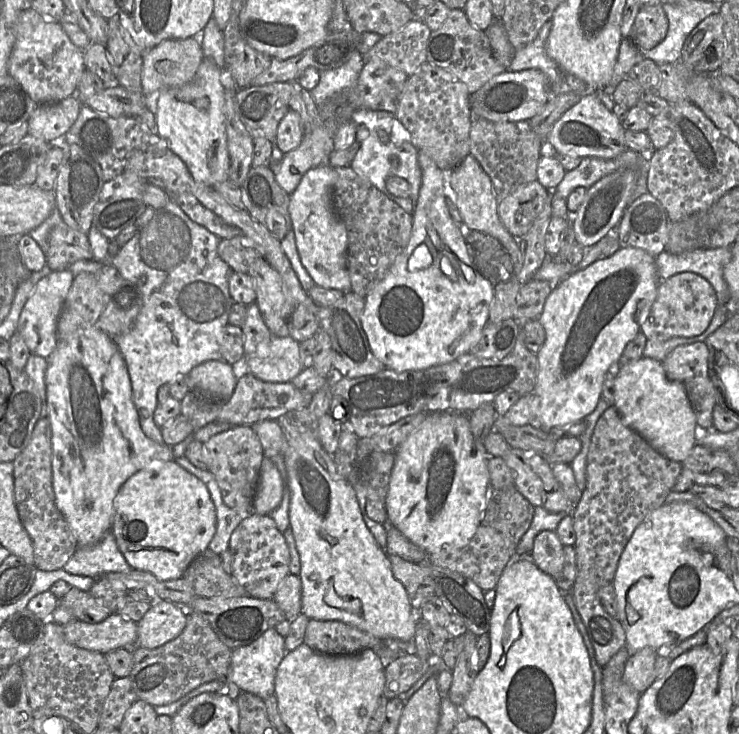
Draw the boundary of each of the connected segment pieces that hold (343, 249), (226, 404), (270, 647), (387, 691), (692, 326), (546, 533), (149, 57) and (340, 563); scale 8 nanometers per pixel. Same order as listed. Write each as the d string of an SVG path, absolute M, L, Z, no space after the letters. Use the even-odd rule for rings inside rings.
M329 164L309 169L290 194L289 213L301 263L315 285L346 293L351 291L347 270L348 235L333 206L332 190L336 179L337 173Z
M247 373L237 380L232 396L223 402L215 421L229 423L232 426L250 426L263 420L276 421L289 411L307 407L312 396L301 392L291 382L265 382Z
M275 628L268 629L250 645L232 651L226 684L232 683L238 691L251 693L265 700L275 694L276 672L286 654L285 638Z
M415 653L401 655L384 670L383 697L392 700L406 693L427 671L428 665Z
M692 272L678 273L659 282L656 298L641 324L641 332L654 341L698 336L708 328L717 308L715 290L705 278Z
M544 530L535 540L531 553L533 562L554 580L558 579L564 567L564 545L556 531Z
M198 37L162 41L144 53L141 74L142 93L148 95L163 88L185 85L194 78L203 59L204 53Z
M300 434L299 437L291 437L289 435L289 438L286 438L286 440L288 443L288 449L284 455L284 463L288 476L288 487L290 490L289 521L290 528L294 534L296 548L300 556L299 578L301 579L302 584L301 614L309 619L343 622L363 632L369 633L384 642L398 641L403 644L411 644L415 635L417 622L420 620L419 611L415 613L415 610L418 609L413 609L404 586L394 577L386 551L379 546L366 526L353 486L338 474L332 456L325 451L318 439L310 437L308 434Z

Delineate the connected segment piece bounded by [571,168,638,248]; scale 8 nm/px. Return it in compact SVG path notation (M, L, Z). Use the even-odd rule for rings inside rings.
M630 168L608 174L587 189L578 210L572 214L572 224L577 243L585 248L602 239L612 228L617 227L635 191L638 175Z

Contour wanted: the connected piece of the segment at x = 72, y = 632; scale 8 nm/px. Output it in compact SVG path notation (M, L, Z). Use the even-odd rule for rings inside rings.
M111 613L100 623L74 619L63 626L66 640L73 646L105 655L116 649L134 649L137 641L137 623Z

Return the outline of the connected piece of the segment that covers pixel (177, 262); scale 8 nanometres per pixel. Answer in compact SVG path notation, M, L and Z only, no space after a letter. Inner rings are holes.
M172 200L161 208L147 206L135 225L137 226L135 235L112 258L108 253L110 240L92 225L87 234L93 254L92 260L78 260L67 269L74 277L83 272L97 274L104 265L103 263L106 262L114 266L125 280L140 289L141 310L131 329L114 342L129 373L132 400L142 431L150 440L166 445L161 435L161 428L154 421L154 412L158 405L157 392L162 385L171 385L179 379L186 378L194 367L208 360L222 360L220 344L224 329L229 324L228 317L234 302L228 285L232 270L218 255L220 238L191 220Z

